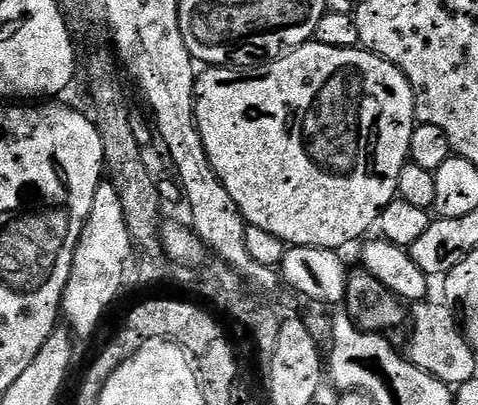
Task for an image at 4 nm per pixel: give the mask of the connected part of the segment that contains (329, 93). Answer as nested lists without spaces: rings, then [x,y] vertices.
[[[310,39],[297,49],[268,63],[252,67],[209,67],[204,72],[202,77],[200,74],[196,78],[193,86],[193,115],[197,119],[197,130],[215,175],[223,183],[227,195],[231,195],[231,199],[237,204],[237,210],[248,224],[263,227],[263,231],[275,235],[289,247],[298,245],[334,251],[341,251],[348,241],[360,242],[366,236],[364,233],[376,226],[383,207],[387,207],[387,203],[397,197],[399,171],[403,171],[409,161],[409,144],[415,128],[413,89],[391,62],[384,61],[364,47],[340,49],[327,47]]]

